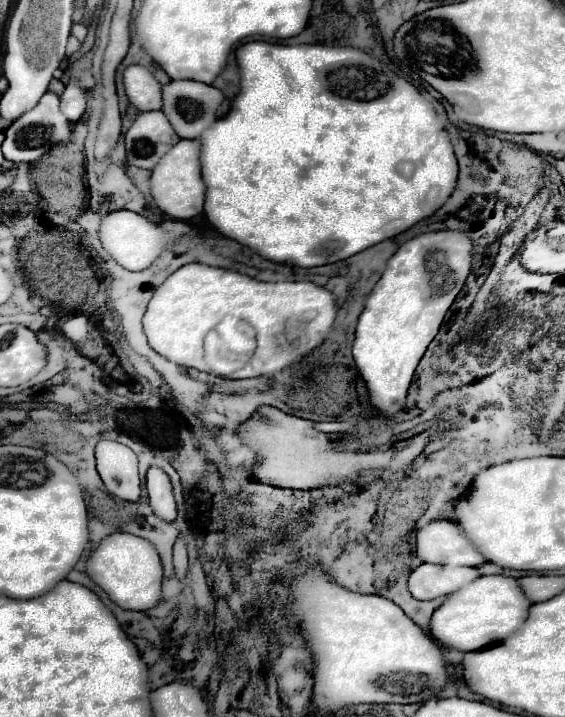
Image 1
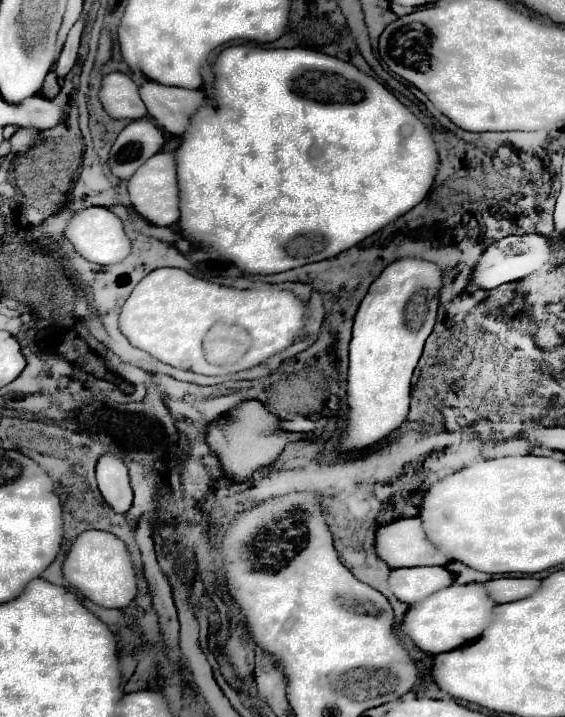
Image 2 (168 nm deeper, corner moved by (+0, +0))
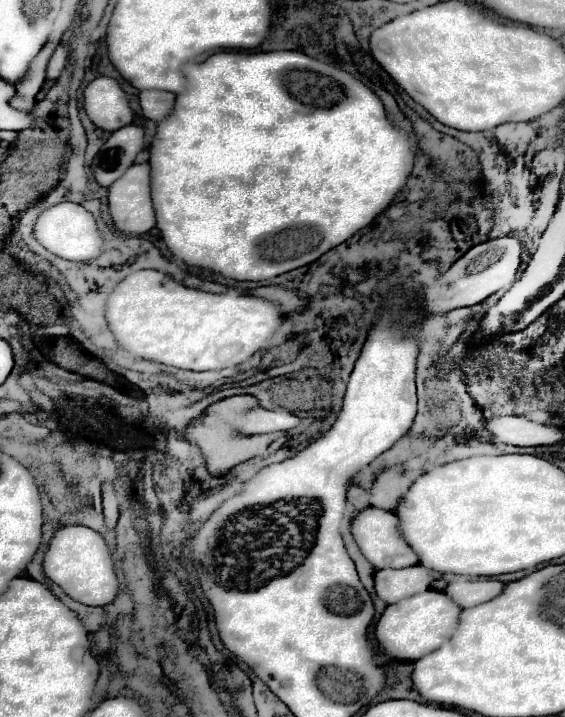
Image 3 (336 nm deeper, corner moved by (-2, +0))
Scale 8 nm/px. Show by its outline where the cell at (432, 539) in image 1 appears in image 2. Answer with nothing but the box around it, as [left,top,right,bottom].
[376,518,450,568]

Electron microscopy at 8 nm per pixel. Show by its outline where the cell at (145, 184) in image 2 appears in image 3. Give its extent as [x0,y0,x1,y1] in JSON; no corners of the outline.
[108,164,156,234]

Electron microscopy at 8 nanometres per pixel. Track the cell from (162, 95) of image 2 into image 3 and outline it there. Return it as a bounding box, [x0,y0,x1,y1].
[140,90,174,120]

